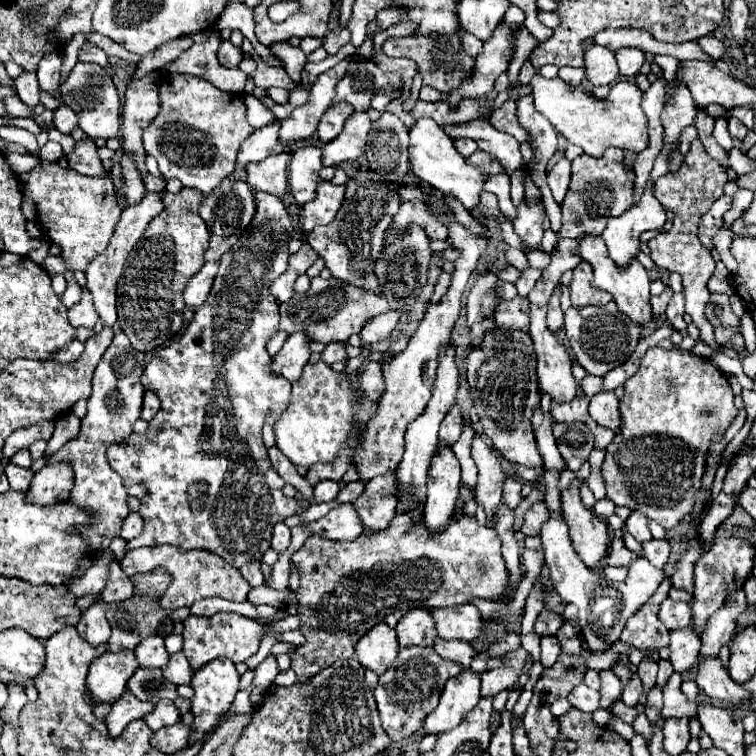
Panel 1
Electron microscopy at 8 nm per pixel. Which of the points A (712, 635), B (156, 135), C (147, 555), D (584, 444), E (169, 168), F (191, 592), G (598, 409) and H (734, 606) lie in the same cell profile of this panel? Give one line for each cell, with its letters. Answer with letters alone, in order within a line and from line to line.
A H
B E
C F
D
G

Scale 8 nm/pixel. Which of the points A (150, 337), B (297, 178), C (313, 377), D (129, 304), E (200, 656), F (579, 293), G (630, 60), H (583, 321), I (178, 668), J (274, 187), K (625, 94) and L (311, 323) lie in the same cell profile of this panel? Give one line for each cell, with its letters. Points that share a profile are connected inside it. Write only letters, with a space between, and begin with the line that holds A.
A D
B
C
E
F
G
H
I
J
K
L

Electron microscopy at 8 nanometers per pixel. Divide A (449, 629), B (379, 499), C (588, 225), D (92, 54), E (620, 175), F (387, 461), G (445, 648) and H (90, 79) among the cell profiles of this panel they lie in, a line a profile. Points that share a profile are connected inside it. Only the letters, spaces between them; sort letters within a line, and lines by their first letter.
A
B
C E
D
F
G
H

